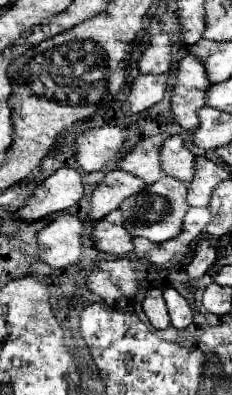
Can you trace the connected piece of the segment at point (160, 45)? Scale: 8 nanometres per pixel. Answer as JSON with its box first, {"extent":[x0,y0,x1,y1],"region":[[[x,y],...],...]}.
{"extent":[137,34,173,74],"region":[[[157,34],[151,38],[149,46],[143,50],[141,58],[137,60],[137,70],[141,74],[163,74],[169,70],[173,58],[171,58],[173,44],[167,34]]]}

